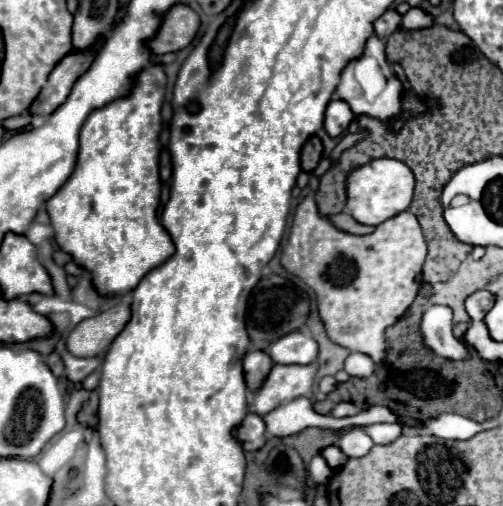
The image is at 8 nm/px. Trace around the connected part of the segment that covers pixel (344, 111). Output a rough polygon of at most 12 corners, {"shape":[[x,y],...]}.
{"shape":[[342,100],[326,108],[324,130],[336,138],[354,120],[352,110]]}

